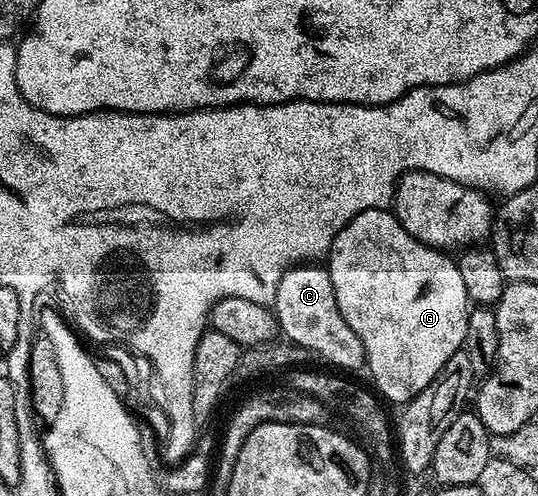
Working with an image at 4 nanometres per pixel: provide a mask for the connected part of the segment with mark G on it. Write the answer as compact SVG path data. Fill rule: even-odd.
M375 207L355 215L341 229L338 237L334 237L332 248L329 249L326 256L330 281L334 281L334 293L338 297L338 309L342 309L342 317L346 317L346 325L350 325L350 329L354 329L354 333L358 333L358 337L362 341L366 356L366 371L372 374L372 379L376 382L377 388L375 387L375 390L385 400L388 398L390 402L397 403L397 405L408 403L418 393L422 393L422 389L426 389L426 385L430 385L430 381L434 381L434 377L438 377L442 365L446 365L446 361L450 361L450 357L454 357L454 353L464 346L470 300L466 293L466 285L462 285L462 273L456 267L456 259L448 255L451 254L435 247L428 247L422 241L415 239L410 233L406 233L406 229L396 220L396 216L391 210Z

